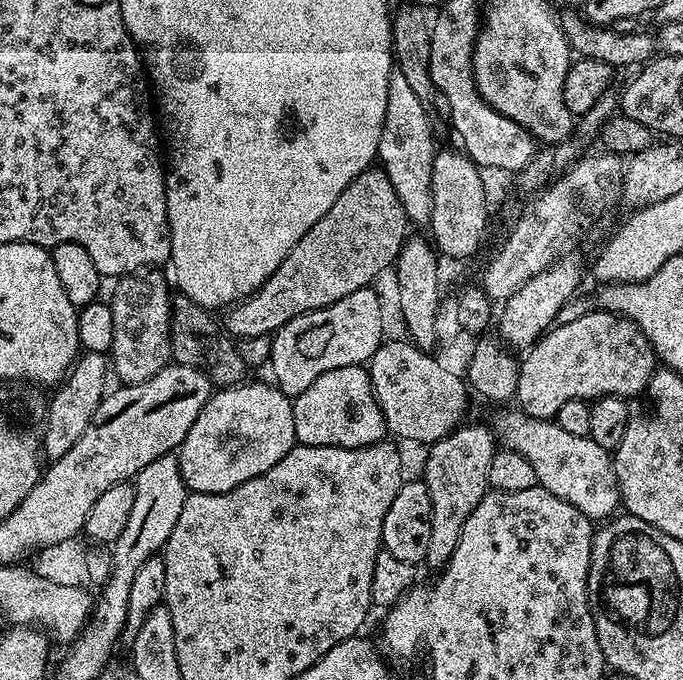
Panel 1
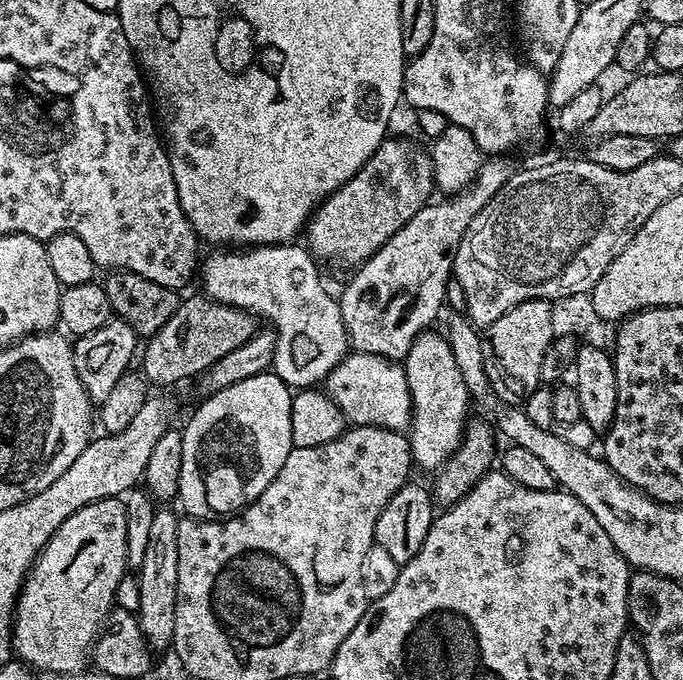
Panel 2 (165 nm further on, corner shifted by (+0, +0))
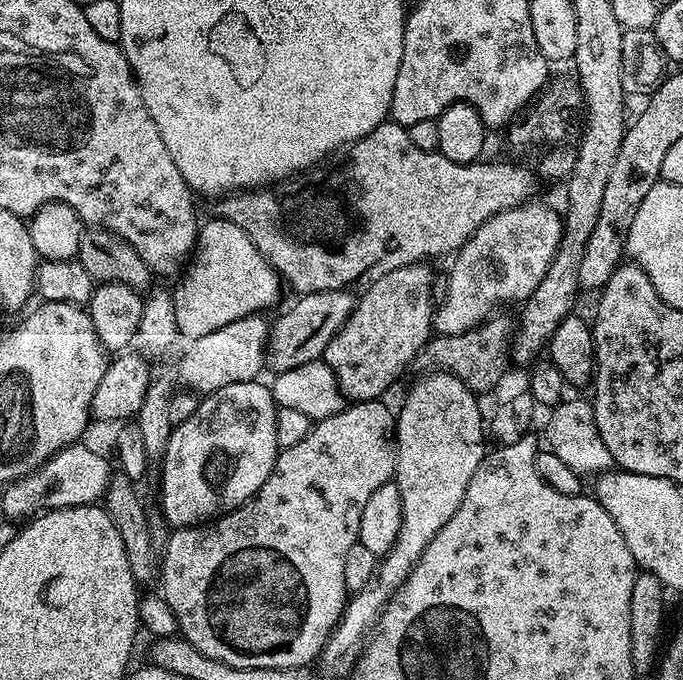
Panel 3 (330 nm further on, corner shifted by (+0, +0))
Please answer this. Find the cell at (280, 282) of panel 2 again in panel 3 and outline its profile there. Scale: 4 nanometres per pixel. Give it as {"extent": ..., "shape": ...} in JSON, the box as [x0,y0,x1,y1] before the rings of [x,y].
{"extent":[171,216,282,340],"shape":[[[221,216],[199,227],[189,270],[182,284],[171,291],[177,333],[188,340],[213,333],[238,318],[266,312],[282,289],[275,268],[266,263],[246,232]]]}

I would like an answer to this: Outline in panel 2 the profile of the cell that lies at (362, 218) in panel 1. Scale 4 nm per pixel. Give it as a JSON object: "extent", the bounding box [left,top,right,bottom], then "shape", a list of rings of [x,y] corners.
{"extent":[142,294,258,385],"shape":[[[205,294],[192,296],[181,299],[178,310],[174,310],[174,314],[162,326],[162,330],[158,330],[153,336],[147,337],[145,346],[142,348],[142,356],[144,352],[144,368],[142,367],[142,375],[149,385],[156,384],[180,384],[183,380],[188,380],[191,376],[199,377],[201,374],[212,368],[222,358],[226,358],[226,354],[230,354],[230,350],[234,350],[238,346],[242,346],[242,342],[246,342],[251,336],[256,335],[258,331],[257,317],[251,312],[246,312],[234,305],[223,304],[221,301],[213,300]]]}

